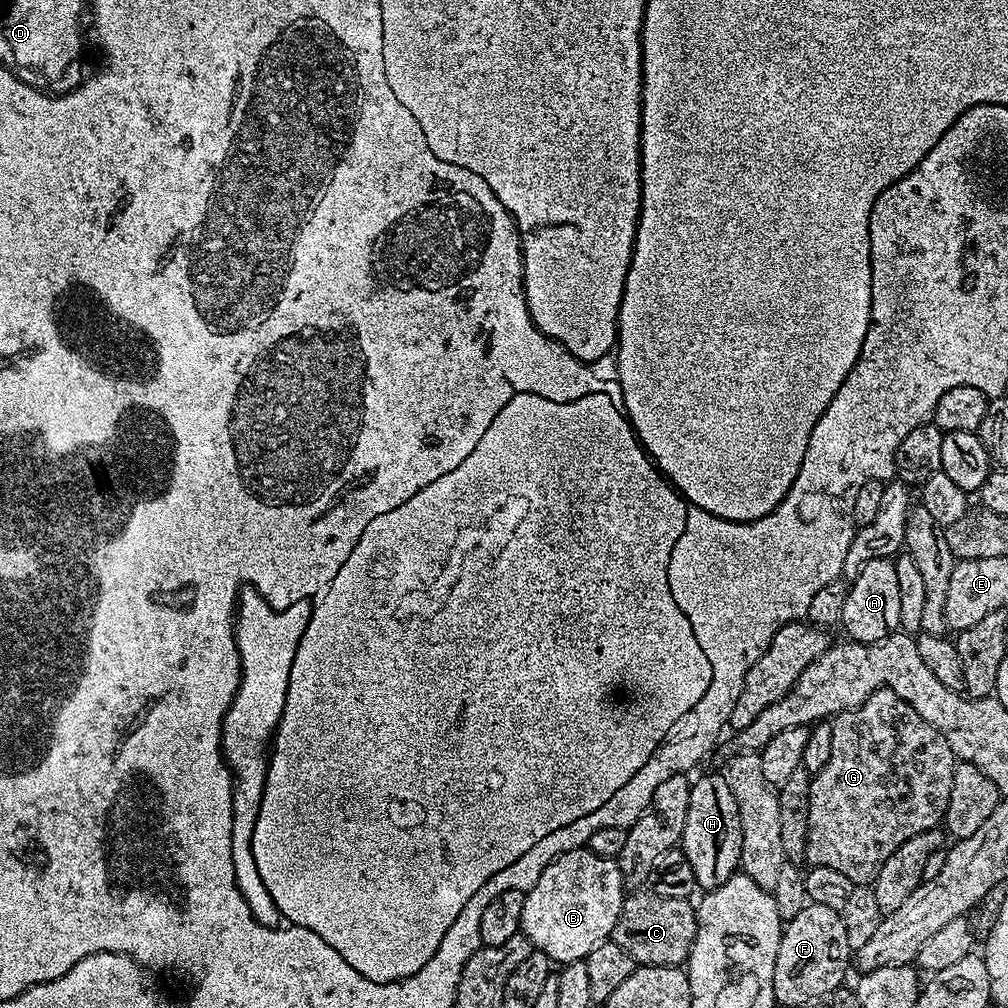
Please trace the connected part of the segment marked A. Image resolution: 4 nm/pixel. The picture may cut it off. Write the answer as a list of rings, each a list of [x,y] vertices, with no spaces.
[[[888,558],[867,560],[857,571],[855,580],[851,581],[847,589],[848,597],[842,606],[840,624],[849,632],[851,639],[857,644],[880,644],[888,639],[900,628],[900,615],[902,614],[902,598],[898,588],[898,570],[895,563]]]

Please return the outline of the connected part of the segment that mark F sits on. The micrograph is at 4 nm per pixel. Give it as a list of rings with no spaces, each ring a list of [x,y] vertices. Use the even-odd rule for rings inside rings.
[[[808,903],[798,914],[798,918],[787,921],[783,925],[778,948],[778,957],[774,966],[775,998],[779,1005],[800,1006],[821,999],[830,992],[836,991],[845,983],[844,975],[850,968],[850,949],[847,944],[846,928],[843,926],[841,913],[835,912],[830,906]]]

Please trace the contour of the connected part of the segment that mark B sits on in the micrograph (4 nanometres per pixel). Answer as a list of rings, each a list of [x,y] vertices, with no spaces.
[[[587,847],[575,848],[572,852],[565,851],[548,863],[546,870],[542,870],[542,874],[528,889],[522,906],[520,932],[535,951],[546,954],[549,961],[556,963],[557,960],[557,965],[572,964],[576,960],[585,961],[588,955],[598,950],[598,946],[610,939],[622,914],[625,899],[624,876],[620,873],[616,860],[607,860],[605,856],[588,851]]]

